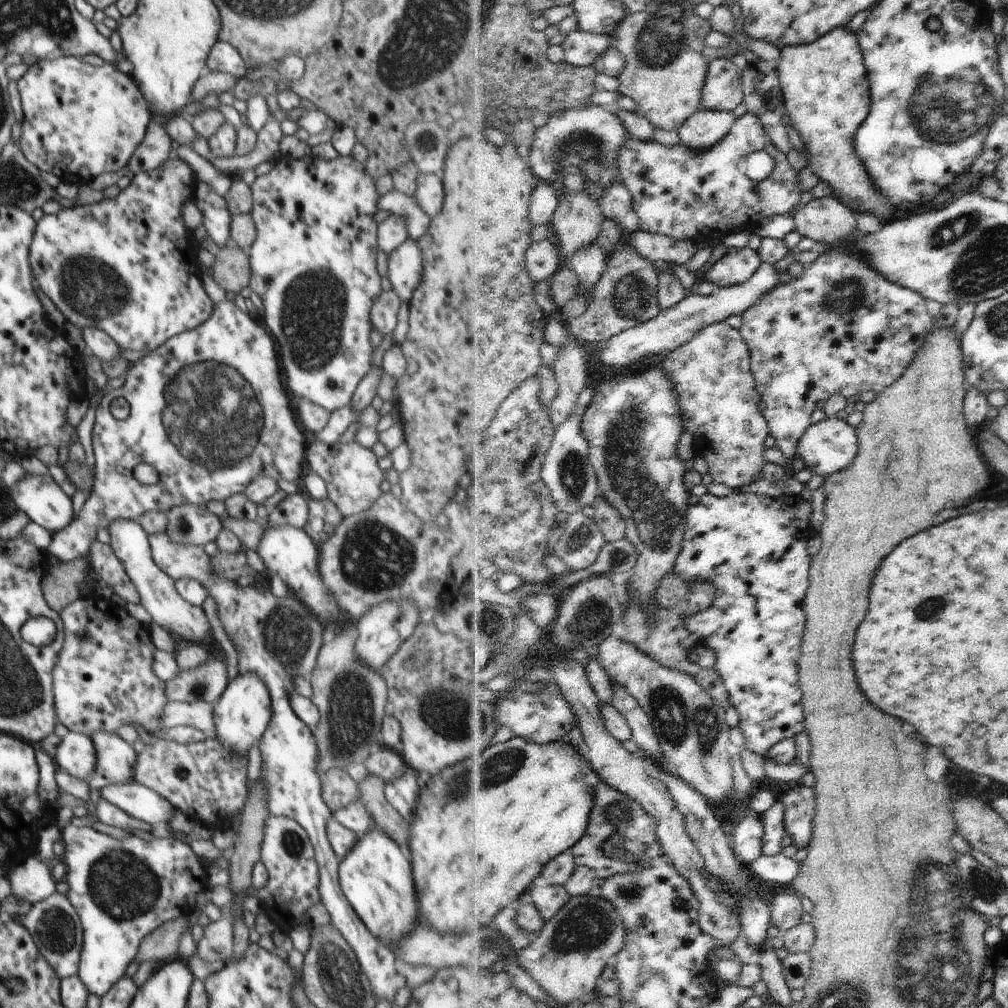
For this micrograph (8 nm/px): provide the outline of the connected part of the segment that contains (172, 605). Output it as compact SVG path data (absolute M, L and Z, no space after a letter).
M118 519L111 522L108 529L111 536L109 545L124 564L130 580L136 585L141 598L140 604L152 615L153 624L182 636L188 642L205 642L211 649L221 649L220 643L214 639L210 622L202 607L184 600L176 590L175 580L156 566L151 555L148 534L140 523L132 519Z

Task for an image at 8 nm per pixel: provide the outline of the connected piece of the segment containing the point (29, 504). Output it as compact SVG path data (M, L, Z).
M50 474L27 475L12 487L18 510L23 510L32 522L52 533L65 529L74 520L72 499L52 479Z

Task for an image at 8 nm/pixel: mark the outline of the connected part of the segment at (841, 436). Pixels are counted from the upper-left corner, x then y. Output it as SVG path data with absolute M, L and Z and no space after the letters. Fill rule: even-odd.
M830 417L818 423L811 424L801 444L798 445L796 458L803 458L807 467L814 474L820 474L825 478L834 476L850 464L854 464L854 458L860 454L859 429L852 426L846 419Z

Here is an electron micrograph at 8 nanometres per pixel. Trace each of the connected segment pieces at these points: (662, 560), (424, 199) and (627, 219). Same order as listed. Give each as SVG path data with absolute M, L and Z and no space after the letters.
M664 366L648 367L641 373L627 374L625 371L620 371L620 374L612 376L608 382L602 382L598 388L596 388L596 397L594 397L593 405L590 406L588 413L585 414L584 418L584 432L591 444L591 461L597 468L598 478L600 480L600 490L602 496L608 499L621 513L622 516L629 522L629 530L627 539L636 543L637 549L641 552L639 563L630 571L628 582L628 594L632 593L638 600L639 605L649 613L659 613L661 607L657 602L657 590L661 589L661 582L665 580L665 576L675 568L678 557L682 552L685 544L685 536L688 532L688 513L690 510L690 496L692 496L692 490L688 488L684 476L686 476L686 461L680 458L680 440L686 432L685 418L683 417L683 408L681 405L681 396L679 390L675 387L677 382L674 377L669 373L669 370Z
M420 172L418 175L414 198L430 218L442 210L445 196L442 186L443 180L437 174Z
M621 177L610 185L601 198L605 216L620 221L630 234L641 228L640 215L634 208L633 198L632 191L623 183Z

